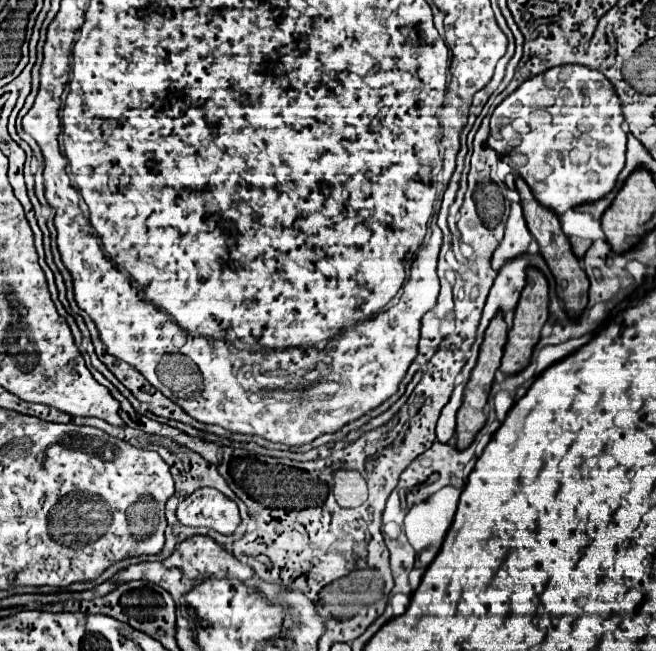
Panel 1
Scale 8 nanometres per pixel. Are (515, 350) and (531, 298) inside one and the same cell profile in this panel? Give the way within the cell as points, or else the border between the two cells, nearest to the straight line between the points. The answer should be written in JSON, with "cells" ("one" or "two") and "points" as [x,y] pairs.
{"cells":"one","points":[[515,339]]}

